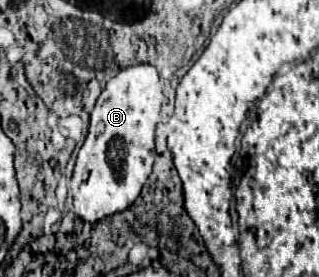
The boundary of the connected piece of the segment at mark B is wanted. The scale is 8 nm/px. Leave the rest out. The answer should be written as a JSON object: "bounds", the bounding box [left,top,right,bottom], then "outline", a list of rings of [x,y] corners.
{"bounds":[70,63,162,223],"outline":[[[150,63],[122,69],[102,89],[90,113],[90,129],[80,147],[70,185],[74,211],[84,221],[96,223],[106,215],[124,211],[140,195],[154,165],[154,129],[160,121],[162,99],[158,71]]]}

